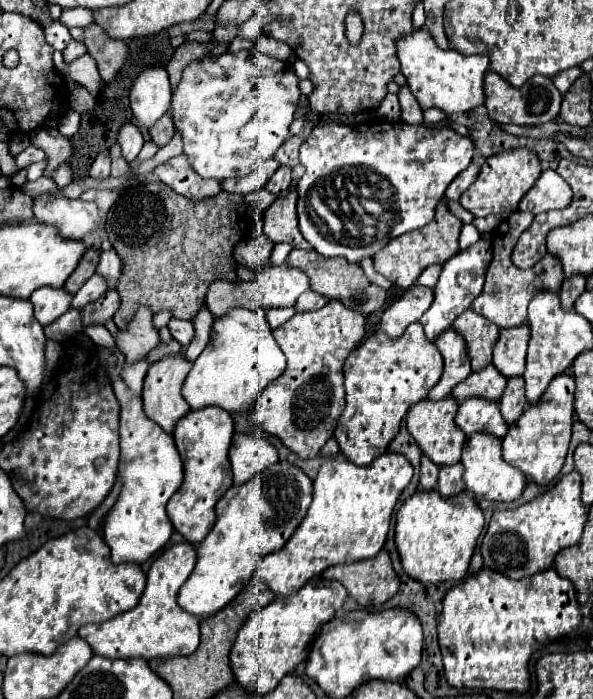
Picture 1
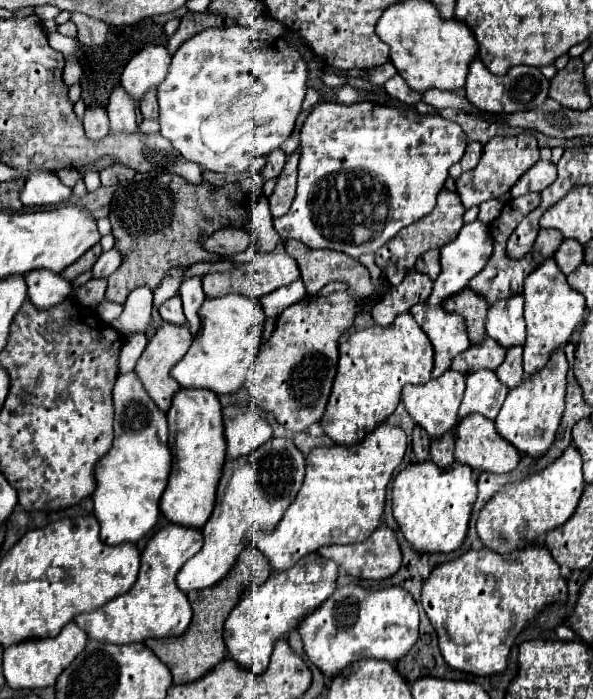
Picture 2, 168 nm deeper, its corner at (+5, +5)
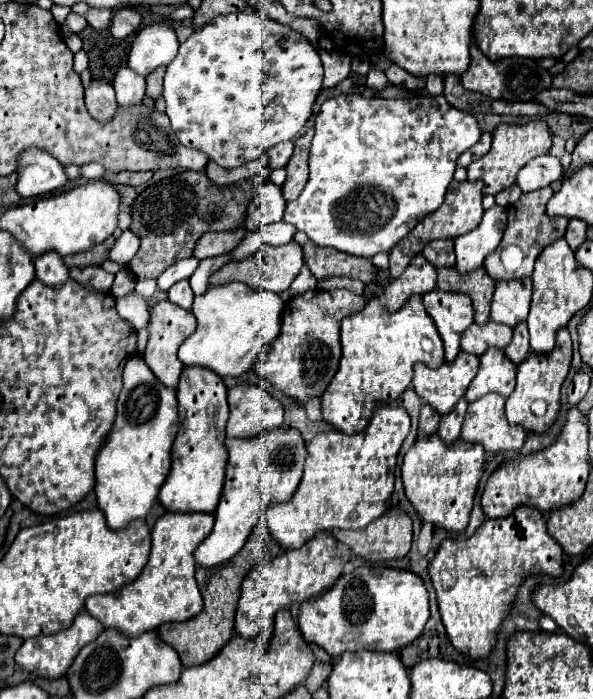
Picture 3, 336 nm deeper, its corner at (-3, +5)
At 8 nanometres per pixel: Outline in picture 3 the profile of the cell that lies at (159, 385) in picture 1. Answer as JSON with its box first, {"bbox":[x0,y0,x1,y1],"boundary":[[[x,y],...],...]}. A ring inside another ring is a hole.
{"bbox":[144,300,196,390],"boundary":[[[162,300],[158,302],[152,310],[150,310],[150,338],[148,338],[148,346],[144,352],[144,362],[148,364],[148,368],[154,372],[154,376],[158,380],[162,380],[162,384],[170,390],[176,390],[180,374],[182,374],[182,362],[178,360],[176,352],[180,348],[180,344],[190,338],[190,334],[194,334],[196,330],[196,318],[192,312],[186,312],[174,304],[170,304],[170,300]]]}

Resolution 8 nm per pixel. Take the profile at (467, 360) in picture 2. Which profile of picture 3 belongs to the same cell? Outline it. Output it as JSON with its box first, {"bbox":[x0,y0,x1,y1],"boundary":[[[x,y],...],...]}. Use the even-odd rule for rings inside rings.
{"bbox":[460,322,512,356],"boundary":[[[488,322],[482,328],[478,328],[478,324],[472,324],[464,332],[460,348],[462,348],[462,352],[482,356],[488,348],[504,350],[510,344],[510,338],[512,338],[512,330],[502,326],[502,324]]]}

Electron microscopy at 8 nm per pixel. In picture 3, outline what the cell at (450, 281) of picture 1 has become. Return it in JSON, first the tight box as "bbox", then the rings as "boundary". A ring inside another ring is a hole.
{"bbox":[454,206,506,276],"boundary":[[[494,206],[484,212],[482,222],[468,232],[466,236],[458,236],[454,240],[456,246],[456,270],[464,276],[478,270],[488,254],[492,254],[506,226],[506,210],[502,206]]]}

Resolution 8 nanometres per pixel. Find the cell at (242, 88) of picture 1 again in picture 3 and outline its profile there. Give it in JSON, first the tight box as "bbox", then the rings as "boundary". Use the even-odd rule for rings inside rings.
{"bbox":[164,10,322,168],"boundary":[[[244,10],[240,14],[218,16],[218,20],[196,30],[180,44],[178,56],[168,64],[164,76],[166,116],[184,146],[204,152],[222,168],[238,168],[256,160],[268,148],[294,140],[312,116],[320,88],[322,62],[316,48],[288,26],[264,14]]]}

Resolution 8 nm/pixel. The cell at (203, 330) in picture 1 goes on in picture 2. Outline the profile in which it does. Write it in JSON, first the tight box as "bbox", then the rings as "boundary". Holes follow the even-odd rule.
{"bbox":[180,276,204,334],"boundary":[[[190,276],[182,282],[180,286],[180,298],[184,302],[184,314],[190,326],[190,332],[196,334],[200,320],[198,320],[198,308],[204,302],[204,292],[202,292],[202,278],[200,276]]]}

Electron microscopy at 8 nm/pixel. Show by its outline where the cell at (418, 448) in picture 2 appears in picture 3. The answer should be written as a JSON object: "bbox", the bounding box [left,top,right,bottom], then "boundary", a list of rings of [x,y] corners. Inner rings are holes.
{"bbox":[420,404,440,436],"boundary":[[[424,404],[420,410],[420,432],[424,432],[426,436],[434,436],[438,430],[438,422],[440,422],[438,412],[430,410],[430,406]]]}

